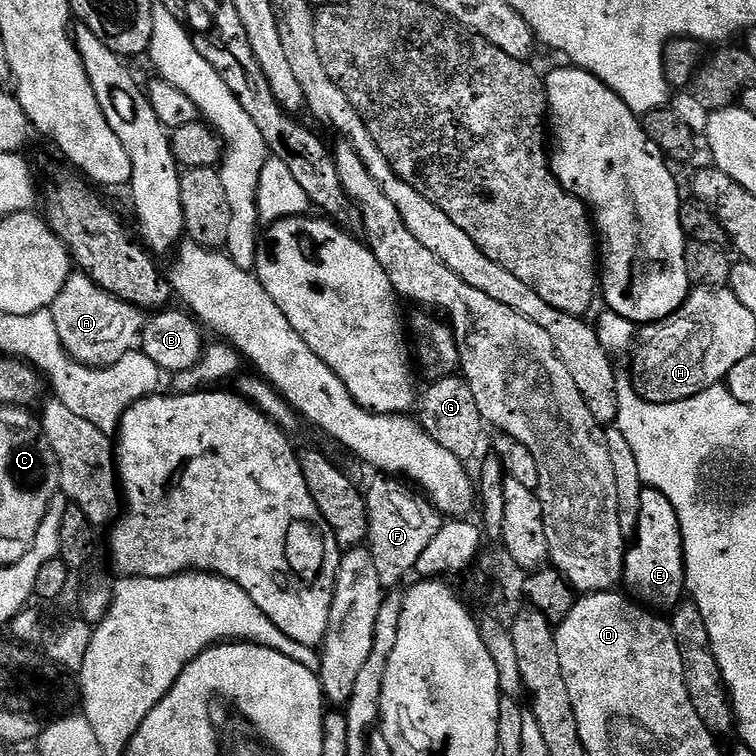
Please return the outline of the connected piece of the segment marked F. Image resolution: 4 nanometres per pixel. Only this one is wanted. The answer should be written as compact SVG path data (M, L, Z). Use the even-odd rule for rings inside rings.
M392 474L377 475L377 480L366 488L368 501L368 538L366 546L374 554L375 565L378 566L378 578L382 578L385 590L396 590L400 583L416 571L418 558L422 558L422 550L430 546L434 534L438 534L442 523L442 513L423 491L417 490L407 479L397 478Z

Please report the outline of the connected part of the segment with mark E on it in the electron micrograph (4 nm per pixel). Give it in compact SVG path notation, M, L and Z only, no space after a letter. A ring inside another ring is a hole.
M646 488L640 499L636 542L627 549L624 560L624 582L643 603L658 610L679 607L687 591L684 558L684 536L680 518L672 501L658 489ZM684 594L684 597L682 597Z

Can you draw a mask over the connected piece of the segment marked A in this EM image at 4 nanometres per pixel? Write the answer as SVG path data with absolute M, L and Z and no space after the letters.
M73 274L62 294L52 304L50 309L54 318L54 326L58 326L58 338L62 346L68 351L69 356L79 364L88 368L109 368L114 362L118 362L126 354L137 351L141 347L146 316L141 309L134 304L127 304L125 300L119 300L117 296L111 296L106 290L102 290L89 276Z

